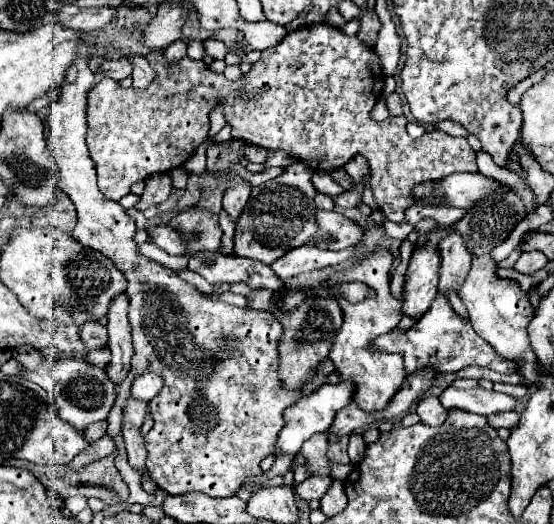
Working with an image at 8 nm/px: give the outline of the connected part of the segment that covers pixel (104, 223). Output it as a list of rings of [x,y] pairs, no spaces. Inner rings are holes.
[[[81,33],[81,45],[77,47],[77,61],[67,69],[65,81],[61,87],[61,97],[51,105],[49,113],[49,137],[47,147],[53,155],[53,161],[59,169],[57,185],[71,197],[77,207],[79,221],[71,233],[87,249],[95,249],[109,257],[119,271],[125,273],[129,297],[129,323],[133,333],[135,355],[131,359],[131,373],[155,371],[165,379],[163,389],[155,399],[149,401],[151,417],[155,421],[153,429],[145,435],[147,459],[151,477],[157,481],[159,489],[181,495],[191,491],[203,491],[207,495],[235,495],[245,477],[259,475],[259,463],[275,453],[277,435],[283,421],[283,411],[297,403],[301,391],[285,391],[279,379],[279,353],[277,345],[283,335],[281,323],[269,311],[241,309],[223,301],[213,301],[205,297],[199,289],[179,279],[175,271],[155,263],[153,259],[141,255],[135,243],[135,221],[125,213],[125,209],[103,197],[97,187],[95,165],[89,159],[85,145],[85,97],[87,91],[95,85],[93,71],[89,67],[89,47],[95,45],[93,33]]]

